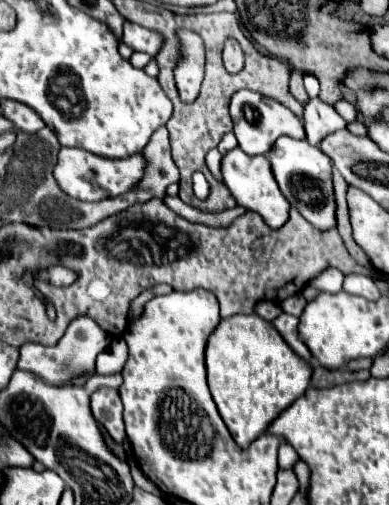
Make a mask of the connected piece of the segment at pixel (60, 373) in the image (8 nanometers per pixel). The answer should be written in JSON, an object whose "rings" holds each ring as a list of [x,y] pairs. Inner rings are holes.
{"rings":[[[81,314],[69,322],[65,336],[55,346],[41,346],[41,344],[23,346],[19,350],[17,368],[35,374],[37,378],[41,378],[51,386],[67,386],[71,384],[71,380],[79,376],[95,374],[95,360],[107,346],[109,346],[107,332],[103,332],[101,326],[91,316]]]}

